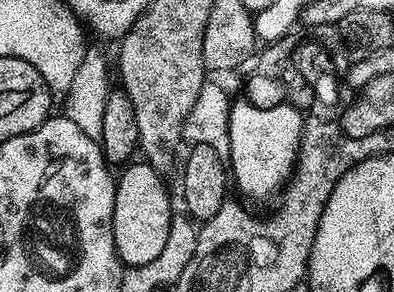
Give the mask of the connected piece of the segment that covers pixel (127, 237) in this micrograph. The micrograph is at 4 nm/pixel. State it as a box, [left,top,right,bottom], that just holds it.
[113,161,175,267]

